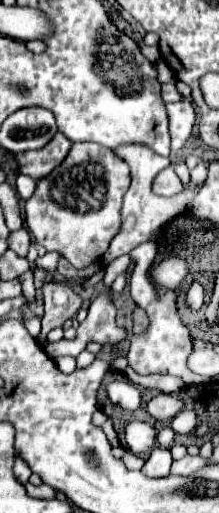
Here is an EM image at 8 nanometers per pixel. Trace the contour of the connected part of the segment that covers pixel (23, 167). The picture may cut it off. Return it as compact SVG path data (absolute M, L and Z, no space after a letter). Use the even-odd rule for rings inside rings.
M57 132L55 138L41 150L17 154L19 172L25 176L31 176L35 180L47 178L47 174L51 174L51 170L55 170L55 166L59 166L59 162L63 162L63 158L67 158L69 150L71 150L71 142L61 132Z

